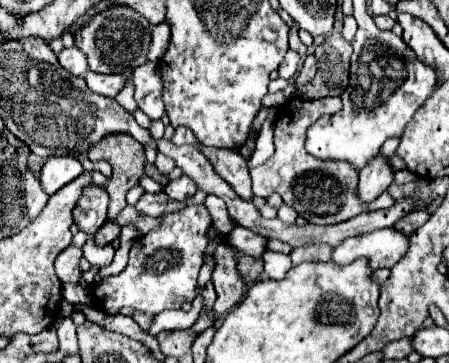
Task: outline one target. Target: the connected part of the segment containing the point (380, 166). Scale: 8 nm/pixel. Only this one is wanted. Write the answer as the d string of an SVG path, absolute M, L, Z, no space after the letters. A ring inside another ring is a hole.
M376 154L362 170L360 170L360 184L358 196L362 202L372 202L378 198L390 184L394 182L394 168L384 154Z

